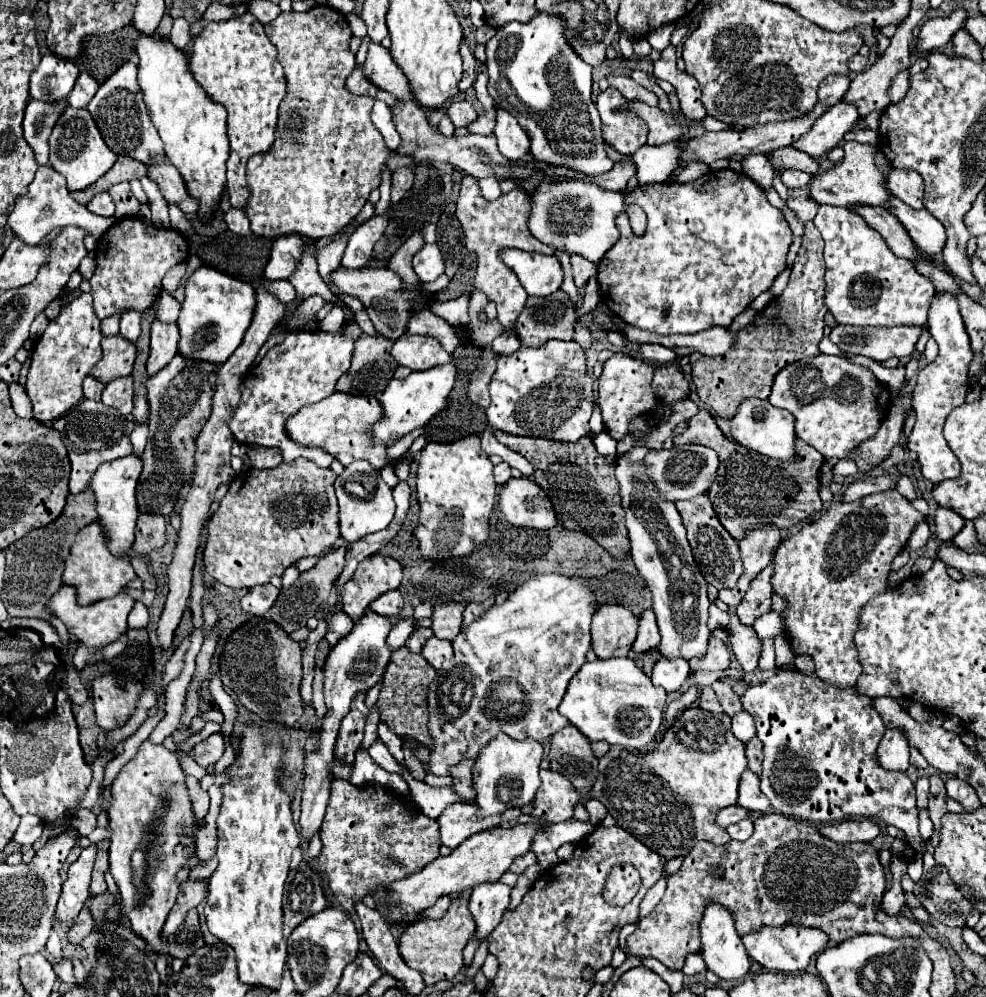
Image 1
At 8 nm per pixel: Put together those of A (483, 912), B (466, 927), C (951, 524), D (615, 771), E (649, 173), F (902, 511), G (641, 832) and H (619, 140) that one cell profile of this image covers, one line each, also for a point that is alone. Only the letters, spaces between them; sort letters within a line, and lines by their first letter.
A
B
C
D G
E
F
H

